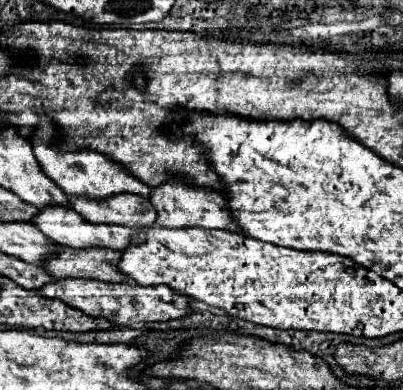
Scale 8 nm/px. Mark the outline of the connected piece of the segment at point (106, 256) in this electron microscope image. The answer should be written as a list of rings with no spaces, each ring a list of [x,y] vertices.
[[[61,246],[61,250],[65,250],[65,254],[57,254],[57,258],[53,258],[53,262],[45,262],[45,266],[43,266],[55,278],[85,278],[85,280],[89,278],[89,280],[101,280],[101,282],[127,280],[127,276],[119,270],[119,260],[123,256],[121,252],[113,252],[113,250],[105,250],[105,248],[73,250],[73,248],[65,248],[65,246]]]

